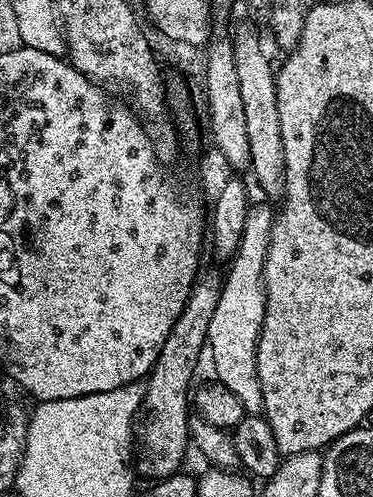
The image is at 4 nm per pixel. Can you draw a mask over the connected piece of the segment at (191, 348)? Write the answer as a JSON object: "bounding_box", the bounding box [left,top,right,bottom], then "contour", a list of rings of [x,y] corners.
{"bounding_box":[134,270,225,481],"contour":[[[201,270],[196,277],[196,284],[192,286],[190,297],[178,317],[174,321],[174,329],[170,329],[170,337],[166,337],[166,345],[162,345],[162,353],[158,353],[158,361],[152,366],[152,370],[146,376],[143,384],[144,405],[142,414],[138,419],[138,426],[134,431],[134,443],[138,448],[138,463],[144,466],[144,471],[149,475],[149,480],[155,481],[164,479],[167,475],[175,475],[181,470],[180,462],[184,459],[188,447],[190,451],[190,432],[188,421],[190,418],[190,387],[188,382],[192,379],[192,374],[196,371],[196,366],[200,363],[200,354],[206,351],[208,341],[208,330],[210,321],[216,316],[220,294],[224,288],[225,276],[216,271]]]}

